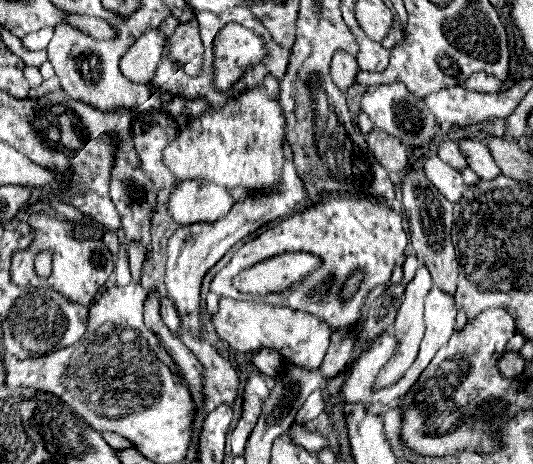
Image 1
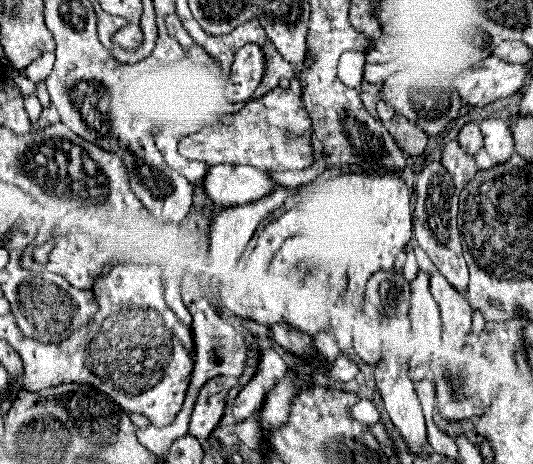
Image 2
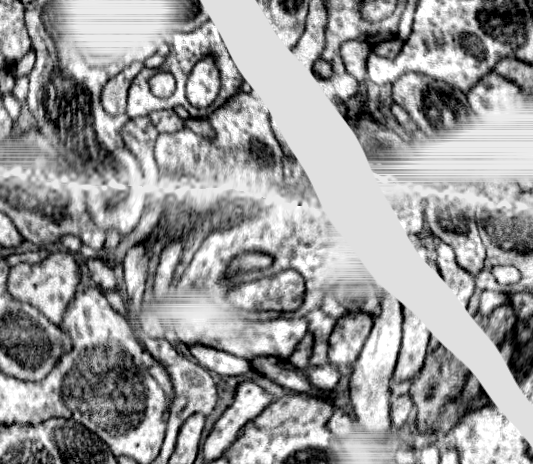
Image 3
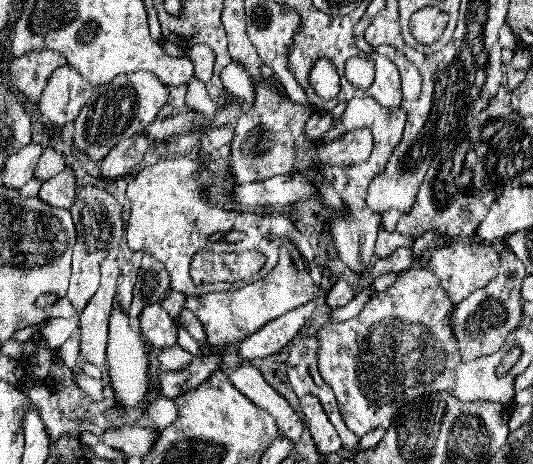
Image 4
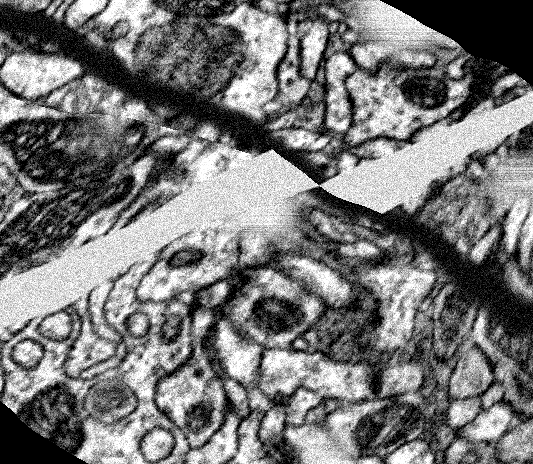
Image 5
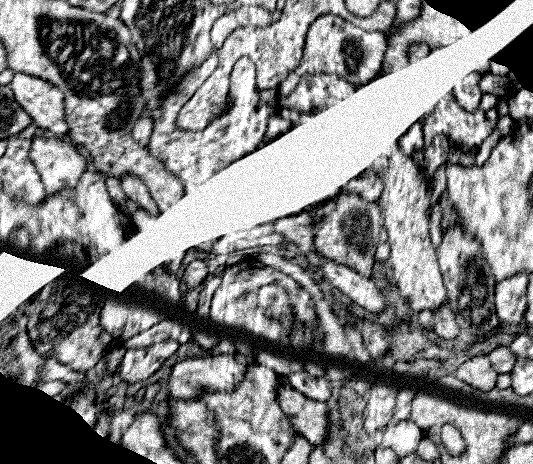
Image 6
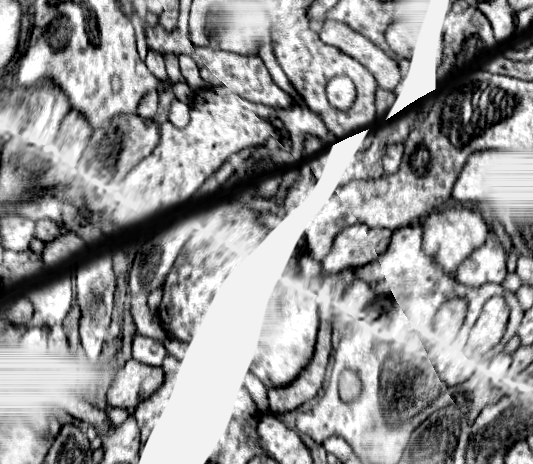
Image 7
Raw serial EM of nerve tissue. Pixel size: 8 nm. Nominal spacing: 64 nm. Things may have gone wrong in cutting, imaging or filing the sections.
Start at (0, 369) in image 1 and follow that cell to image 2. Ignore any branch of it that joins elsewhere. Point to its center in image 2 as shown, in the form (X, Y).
(13, 366)

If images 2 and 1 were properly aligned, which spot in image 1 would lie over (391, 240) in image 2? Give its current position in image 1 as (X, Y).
(386, 254)

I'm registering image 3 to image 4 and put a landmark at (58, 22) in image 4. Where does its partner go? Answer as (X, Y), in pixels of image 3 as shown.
(500, 34)

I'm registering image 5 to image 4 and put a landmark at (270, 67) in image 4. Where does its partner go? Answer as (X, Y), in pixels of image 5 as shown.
(216, 374)

